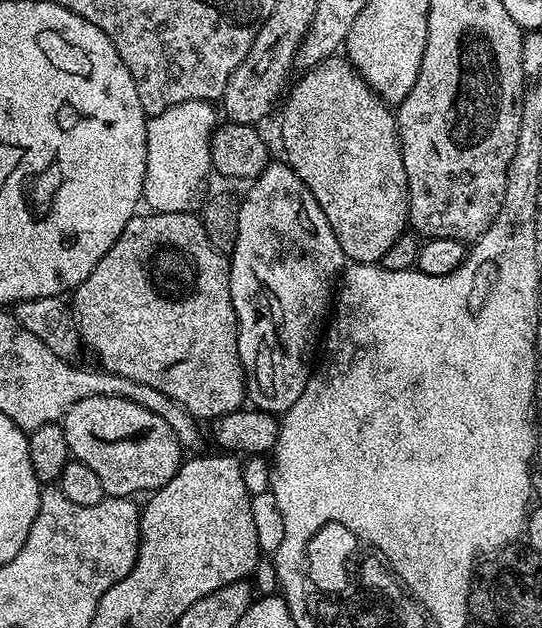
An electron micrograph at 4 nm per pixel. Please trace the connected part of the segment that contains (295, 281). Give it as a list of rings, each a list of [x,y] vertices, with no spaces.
[[[285,161],[267,162],[266,168],[259,173],[258,178],[249,184],[246,196],[242,195],[239,205],[239,232],[236,233],[236,243],[232,252],[230,264],[230,292],[232,293],[232,305],[238,318],[238,352],[242,367],[246,371],[246,399],[249,400],[257,410],[269,411],[271,413],[285,413],[304,393],[306,383],[312,374],[312,363],[310,358],[314,355],[314,346],[319,346],[320,336],[324,331],[324,320],[328,315],[328,308],[332,303],[332,291],[330,295],[330,279],[337,280],[344,267],[344,256],[340,249],[340,241],[336,241],[336,233],[332,233],[332,225],[328,225],[328,217],[320,209],[316,197],[304,185],[304,181],[299,177],[294,168]]]

